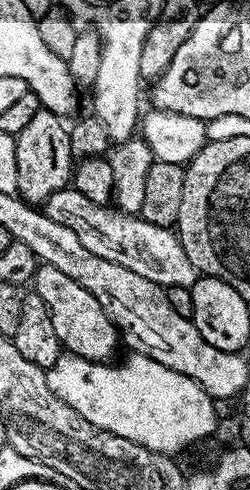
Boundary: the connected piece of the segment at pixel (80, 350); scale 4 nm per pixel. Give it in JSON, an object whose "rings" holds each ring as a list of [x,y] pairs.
{"rings":[[[45,263],[37,267],[34,290],[50,310],[50,322],[54,322],[54,331],[58,333],[65,353],[101,362],[111,361],[115,357],[112,355],[116,352],[116,343],[122,339],[121,333],[106,314],[106,310],[98,306],[98,298],[94,298],[90,290],[78,286],[74,278],[66,278],[62,270]]]}

